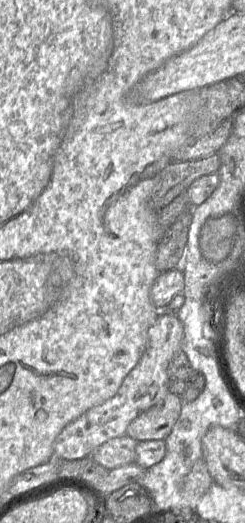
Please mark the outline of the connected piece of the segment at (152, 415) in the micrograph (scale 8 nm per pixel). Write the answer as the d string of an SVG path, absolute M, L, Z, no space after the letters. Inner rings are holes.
M172 393L157 405L137 416L127 427L126 435L136 441L165 440L181 412L181 398Z

